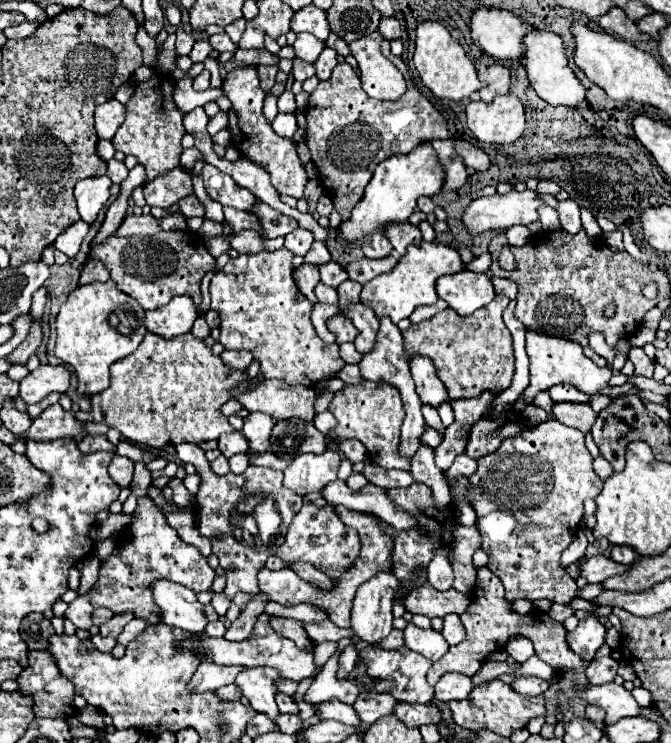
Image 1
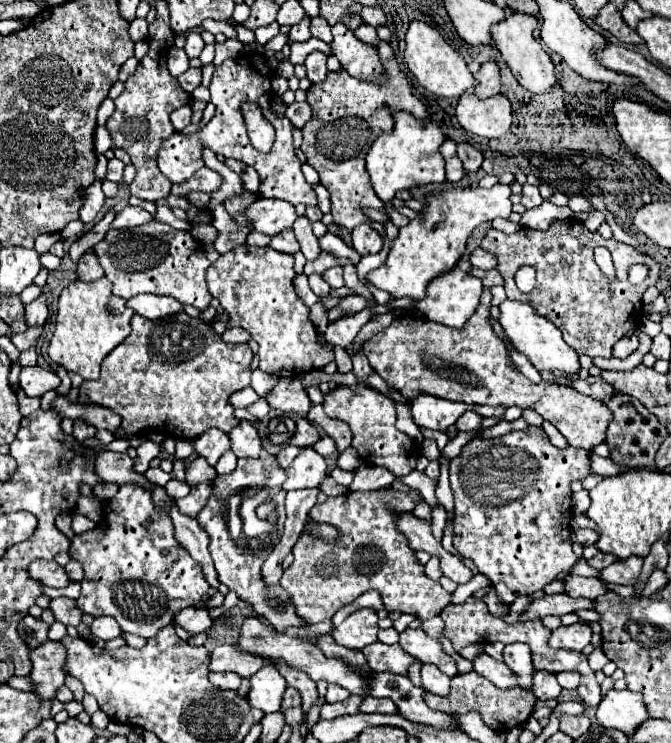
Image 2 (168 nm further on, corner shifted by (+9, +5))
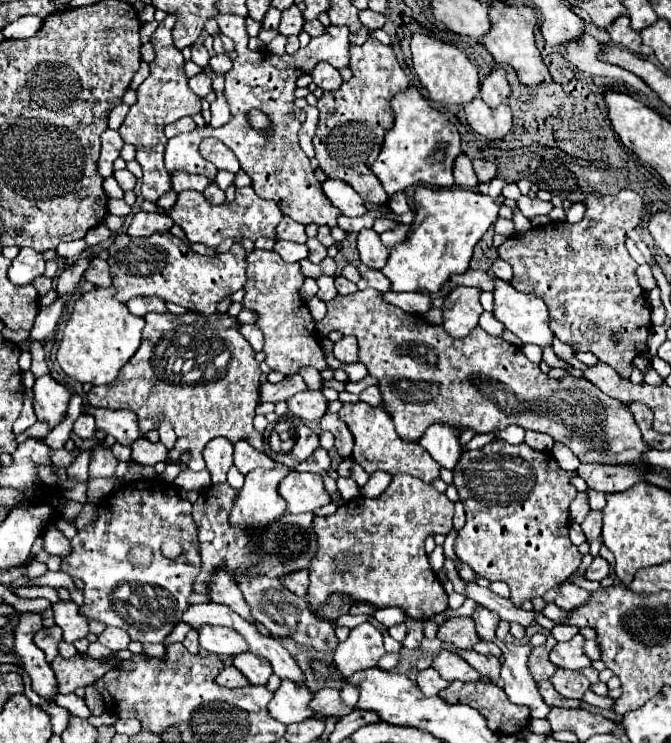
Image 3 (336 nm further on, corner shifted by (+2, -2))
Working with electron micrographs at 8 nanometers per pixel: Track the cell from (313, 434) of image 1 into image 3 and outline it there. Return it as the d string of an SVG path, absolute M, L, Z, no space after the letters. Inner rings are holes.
M296 424L296 442L292 446L290 452L272 452L266 446L266 454L274 460L274 462L282 462L290 468L294 468L298 462L306 460L316 448L320 446L320 438L314 430L310 430L306 424Z

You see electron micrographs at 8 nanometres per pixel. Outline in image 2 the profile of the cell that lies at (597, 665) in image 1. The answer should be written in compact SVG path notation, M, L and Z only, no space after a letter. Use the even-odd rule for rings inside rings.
M561 671L561 673L557 673L555 677L557 677L557 681L559 681L559 685L561 685L563 689L577 689L577 685L579 685L579 673Z

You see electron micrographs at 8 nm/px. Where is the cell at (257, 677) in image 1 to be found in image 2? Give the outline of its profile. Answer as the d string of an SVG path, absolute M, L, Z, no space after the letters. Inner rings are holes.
M267 663L249 681L251 681L251 691L247 697L253 707L261 709L263 713L281 711L281 701L287 689L287 681L283 681L283 675L271 663Z

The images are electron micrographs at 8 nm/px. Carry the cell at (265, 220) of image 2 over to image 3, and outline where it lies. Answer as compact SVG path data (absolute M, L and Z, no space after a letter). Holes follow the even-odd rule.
M284 216L276 228L276 240L290 240L290 242L306 242L304 224L294 222L290 216Z

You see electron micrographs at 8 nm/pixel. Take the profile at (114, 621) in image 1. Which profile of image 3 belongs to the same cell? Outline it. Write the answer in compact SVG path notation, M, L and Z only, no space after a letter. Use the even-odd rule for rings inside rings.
M108 626L108 628L98 636L98 642L102 642L104 646L108 646L112 652L116 652L116 650L126 650L130 638L128 638L128 634L126 634L124 630L118 630L118 628Z

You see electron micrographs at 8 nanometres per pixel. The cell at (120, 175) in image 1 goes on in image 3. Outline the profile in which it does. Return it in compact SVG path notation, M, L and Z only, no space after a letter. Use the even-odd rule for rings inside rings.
M116 170L114 172L114 178L118 180L118 184L120 184L120 188L122 190L132 190L134 188L134 184L136 184L136 178L134 178L134 174L130 172L130 170Z

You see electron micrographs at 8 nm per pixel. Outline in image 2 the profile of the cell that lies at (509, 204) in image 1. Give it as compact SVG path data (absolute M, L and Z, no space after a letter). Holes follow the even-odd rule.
M497 183L491 189L449 187L425 195L423 213L413 221L409 221L407 227L399 229L399 235L391 245L387 261L379 269L367 273L367 281L379 289L385 289L389 295L395 295L397 299L401 297L423 299L427 285L457 265L457 261L465 253L467 239L477 225L493 221L495 217L511 215L509 195L511 195L509 185L501 183Z

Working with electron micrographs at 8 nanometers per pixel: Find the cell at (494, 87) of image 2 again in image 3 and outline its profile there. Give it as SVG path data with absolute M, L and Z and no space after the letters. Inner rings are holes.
M494 70L494 72L482 82L480 96L482 96L482 100L484 100L490 108L494 108L494 106L506 102L508 94L510 94L510 86L508 86L508 82L506 82L506 72L504 72L504 70Z

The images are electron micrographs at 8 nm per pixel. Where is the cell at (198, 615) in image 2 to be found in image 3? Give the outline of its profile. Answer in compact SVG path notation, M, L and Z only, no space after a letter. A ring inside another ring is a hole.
M206 626L206 628L198 628L198 642L204 650L222 656L236 656L242 652L248 652L246 642L242 640L242 636L238 636L238 632L230 630L230 628L220 628L220 626Z

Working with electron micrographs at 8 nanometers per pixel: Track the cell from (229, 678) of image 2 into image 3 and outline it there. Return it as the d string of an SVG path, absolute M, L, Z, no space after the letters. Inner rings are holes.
M226 666L226 668L218 674L216 682L218 682L220 686L224 686L224 688L242 688L242 686L248 686L246 676L242 676L242 672L238 672L234 666Z

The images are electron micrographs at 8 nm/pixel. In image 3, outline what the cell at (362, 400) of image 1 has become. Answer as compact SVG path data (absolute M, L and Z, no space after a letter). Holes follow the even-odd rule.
M344 402L338 416L346 422L346 426L350 428L356 444L354 444L354 452L352 458L368 472L376 472L376 470L384 470L388 474L410 474L414 478L420 478L424 482L432 482L440 468L438 464L434 464L434 460L430 460L430 454L418 444L410 444L406 440L402 440L396 430L394 430L394 422L390 420L390 414L386 412L384 406L380 408L372 408L366 402Z

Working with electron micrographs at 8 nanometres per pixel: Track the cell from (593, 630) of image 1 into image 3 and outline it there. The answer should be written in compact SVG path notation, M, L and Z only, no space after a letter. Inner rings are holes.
M576 634L568 642L558 642L550 652L550 660L558 668L570 668L570 670L580 670L580 668L590 666L592 660L584 652L584 642L586 640L582 634Z

